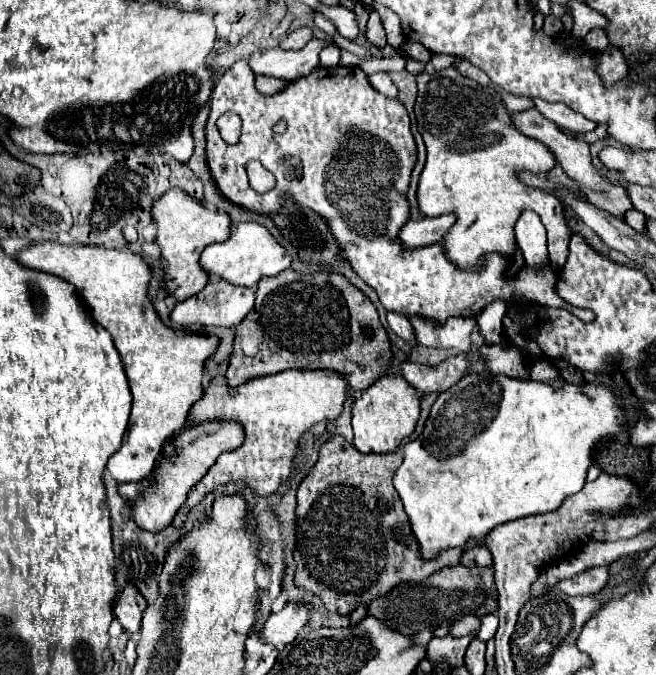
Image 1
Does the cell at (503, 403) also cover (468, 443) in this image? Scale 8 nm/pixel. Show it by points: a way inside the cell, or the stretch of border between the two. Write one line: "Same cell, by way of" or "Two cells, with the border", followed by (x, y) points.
Same cell, by way of (499, 425), (474, 443)

